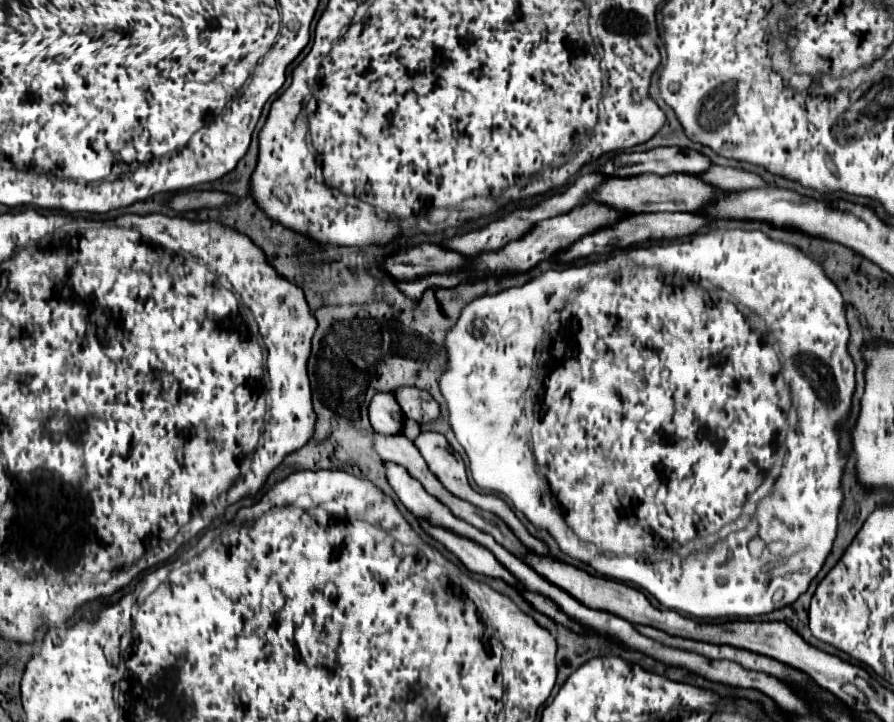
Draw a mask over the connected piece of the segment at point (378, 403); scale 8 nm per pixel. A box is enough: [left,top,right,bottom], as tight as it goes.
[368,393,404,435]

